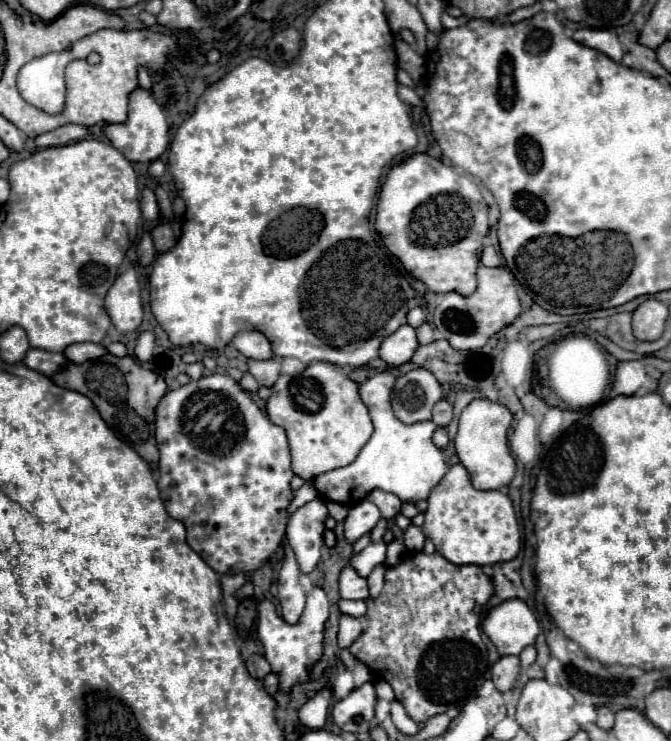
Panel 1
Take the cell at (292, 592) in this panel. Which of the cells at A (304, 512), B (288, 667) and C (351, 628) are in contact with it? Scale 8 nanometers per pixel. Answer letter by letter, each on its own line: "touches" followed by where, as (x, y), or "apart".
A: touches (295, 558)
B: touches (299, 617)
C: apart

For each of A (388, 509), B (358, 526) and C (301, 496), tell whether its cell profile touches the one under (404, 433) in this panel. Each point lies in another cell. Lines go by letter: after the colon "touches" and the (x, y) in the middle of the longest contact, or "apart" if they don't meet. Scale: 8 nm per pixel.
A: touches (386, 491)
B: touches (357, 502)
C: touches (316, 488)

